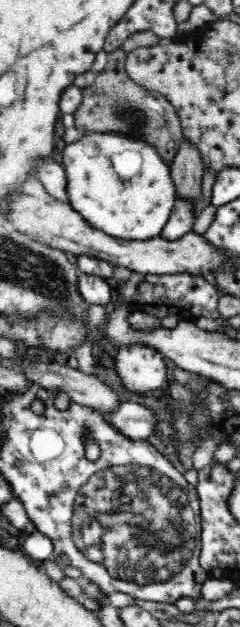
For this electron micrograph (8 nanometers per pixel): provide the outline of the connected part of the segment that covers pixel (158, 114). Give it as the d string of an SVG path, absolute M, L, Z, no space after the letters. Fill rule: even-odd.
M152 31L138 32L128 38L118 50L108 53L106 69L97 74L93 85L82 88L84 98L74 112L75 127L80 133L87 135L100 131L122 131L143 137L148 143L154 143L164 160L171 164L184 139L176 107L162 93L134 82L125 71L125 60L129 51L138 47L154 47L167 41L167 38Z

